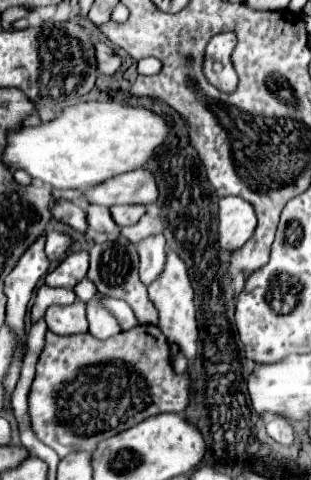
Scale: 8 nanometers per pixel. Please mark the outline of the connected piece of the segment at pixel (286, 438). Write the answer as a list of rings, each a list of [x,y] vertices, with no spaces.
[[[272,417],[272,419],[266,423],[266,431],[268,431],[268,435],[270,435],[274,441],[278,441],[278,443],[282,443],[282,445],[292,445],[292,441],[294,441],[292,427],[290,427],[290,423],[288,423],[284,417]]]

